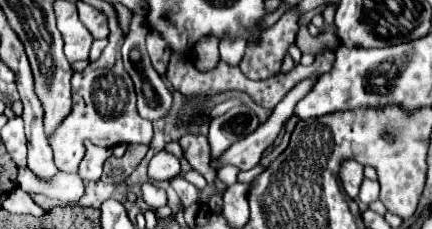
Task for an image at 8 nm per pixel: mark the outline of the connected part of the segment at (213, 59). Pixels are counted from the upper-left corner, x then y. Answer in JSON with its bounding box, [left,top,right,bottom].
[193,37,219,71]

